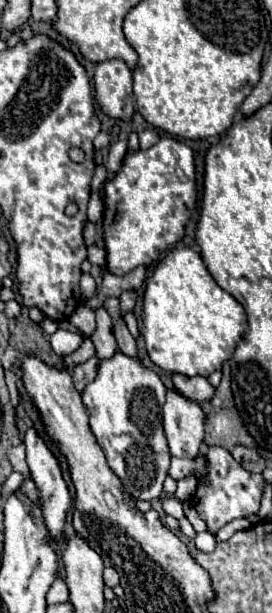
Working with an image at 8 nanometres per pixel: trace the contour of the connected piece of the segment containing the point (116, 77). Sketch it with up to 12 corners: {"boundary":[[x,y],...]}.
{"boundary":[[121,58],[99,62],[93,82],[105,114],[133,116],[133,78]]}

